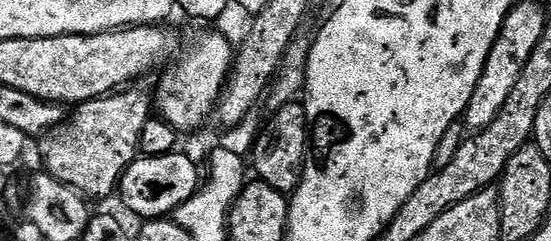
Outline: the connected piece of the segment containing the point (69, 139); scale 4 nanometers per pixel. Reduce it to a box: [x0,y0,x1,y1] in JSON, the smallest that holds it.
[39,87,154,199]

